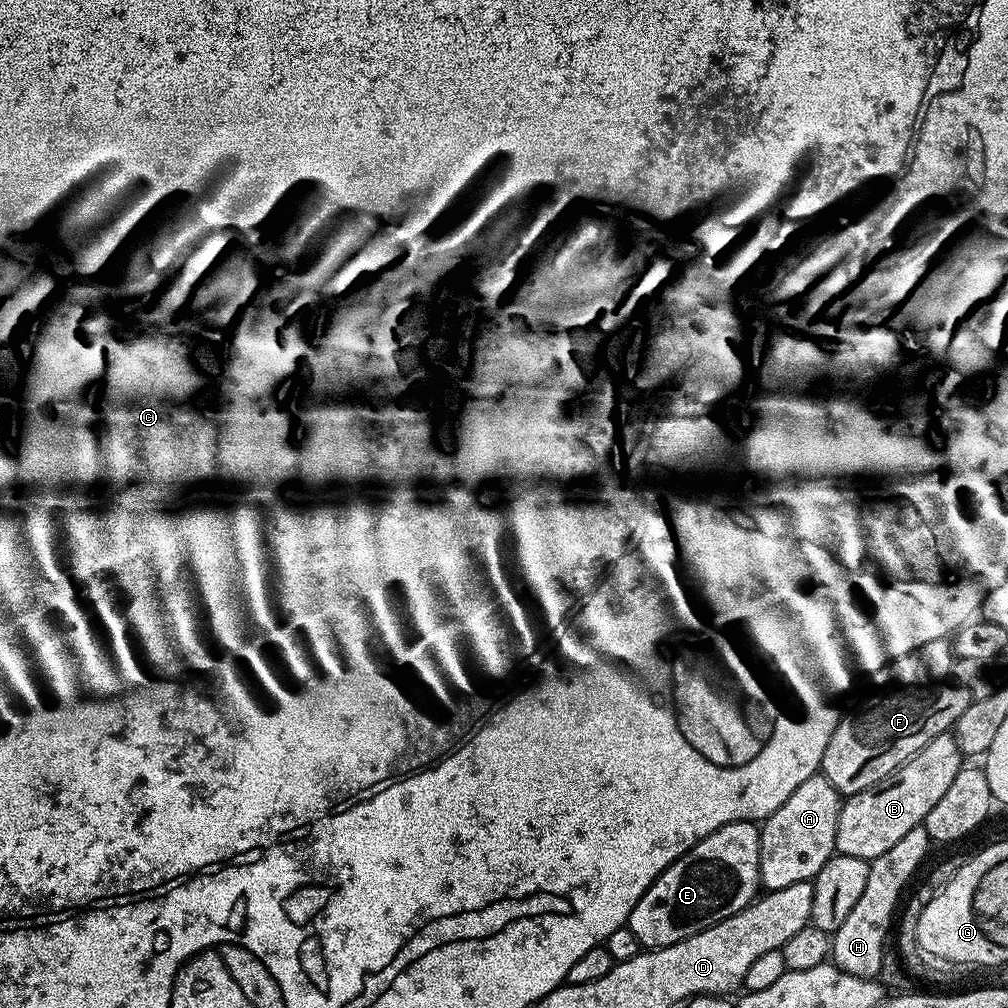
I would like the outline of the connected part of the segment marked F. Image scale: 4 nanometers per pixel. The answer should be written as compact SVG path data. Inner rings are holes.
M975 631L957 632L946 640L935 640L933 644L917 648L909 656L893 659L883 669L880 685L861 704L841 715L834 734L830 734L830 742L826 742L820 763L820 772L840 791L841 797L853 796L889 779L907 760L914 758L930 738L949 731L971 706L975 679L990 660L987 646L972 632Z

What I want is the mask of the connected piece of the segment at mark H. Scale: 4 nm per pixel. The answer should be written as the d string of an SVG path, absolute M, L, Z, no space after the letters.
M921 826L909 830L903 838L898 838L898 842L894 842L894 846L890 846L890 850L886 850L886 854L870 861L866 886L858 897L858 903L855 904L854 910L850 910L850 914L846 914L846 922L842 922L842 926L838 926L838 930L830 936L832 942L830 960L837 968L846 970L846 974L854 974L867 980L881 975L879 972L884 968L884 943L890 940L894 917L905 895L904 887L907 886L908 879L915 874L916 867L923 862L928 847L930 847L928 831Z

